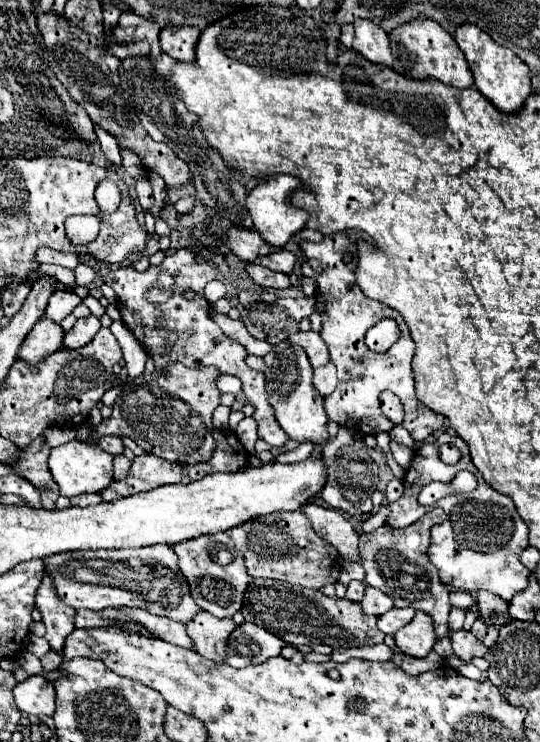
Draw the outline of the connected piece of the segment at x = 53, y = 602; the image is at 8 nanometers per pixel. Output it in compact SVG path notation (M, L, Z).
M47 572L43 574L41 586L37 588L35 606L43 614L43 624L47 626L47 634L45 634L47 642L51 644L53 650L59 650L59 654L63 654L63 642L65 642L67 634L71 634L75 630L75 626L73 626L75 608L61 602L61 598L55 592L53 578Z

